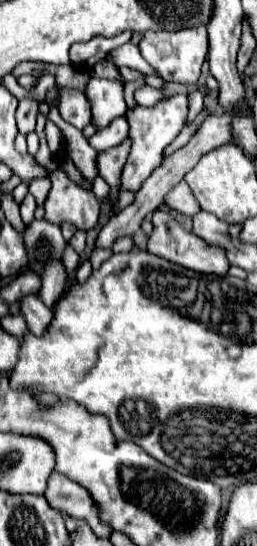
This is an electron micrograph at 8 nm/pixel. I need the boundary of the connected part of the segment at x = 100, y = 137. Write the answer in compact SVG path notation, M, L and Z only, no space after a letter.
M116 117L106 129L96 131L96 133L88 139L88 143L90 143L96 151L104 151L104 149L108 149L108 147L118 145L126 135L128 135L128 121L126 121L126 117Z

